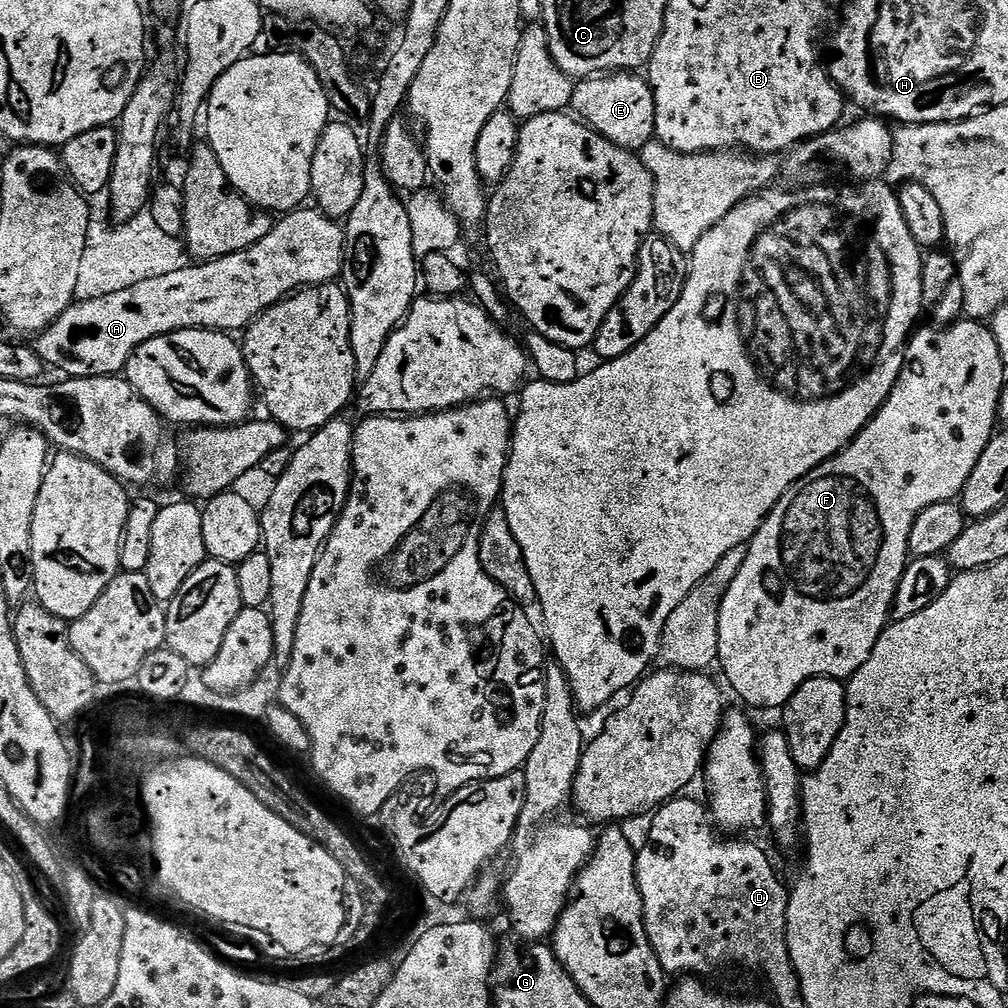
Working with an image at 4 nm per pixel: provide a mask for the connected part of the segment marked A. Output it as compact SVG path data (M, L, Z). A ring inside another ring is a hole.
M301 206L273 223L270 234L254 246L217 260L196 262L174 274L148 278L129 289L105 297L77 299L46 331L35 337L36 353L49 369L57 368L65 377L118 376L127 369L128 359L150 338L187 328L211 328L217 332L239 333L270 306L286 300L302 288L333 283L341 275L346 249L344 229L337 221L312 206Z

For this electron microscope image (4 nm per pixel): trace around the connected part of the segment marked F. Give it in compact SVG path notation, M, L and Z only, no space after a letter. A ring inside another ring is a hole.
M961 318L954 324L947 326L923 326L917 327L913 331L912 335L908 337L908 349L904 351L904 365L902 366L902 374L898 378L898 382L894 386L894 390L890 394L890 398L886 398L884 405L878 410L878 414L873 418L862 431L859 432L837 454L837 456L831 456L826 462L819 464L816 469L812 472L812 475L807 477L803 483L796 484L793 488L781 498L771 514L764 519L762 526L754 534L754 538L748 541L749 553L746 557L746 562L742 563L742 568L738 572L738 576L734 578L730 584L730 588L726 590L725 596L721 600L720 606L720 617L718 618L718 667L724 671L724 676L728 679L728 684L749 704L747 707L752 708L776 708L776 710L783 709L785 704L790 702L790 698L798 691L800 687L806 682L810 682L810 678L822 678L823 676L829 676L835 680L844 682L851 678L858 669L863 666L866 662L866 658L872 656L874 646L880 640L881 634L883 634L885 628L890 623L890 617L893 615L893 604L895 602L895 592L898 590L899 580L903 576L903 572L907 565L910 563L910 553L908 550L908 539L910 538L910 530L914 526L914 518L918 518L918 514L922 514L922 510L926 510L926 506L934 506L938 502L946 502L947 500L955 501L957 497L963 493L966 482L970 478L970 474L974 474L974 466L978 466L978 458L982 458L982 450L986 450L986 446L992 440L994 433L998 428L998 413L1000 411L1000 395L1006 391L1006 384L1004 384L1004 368L1006 368L1006 361L1002 358L1002 354L998 350L998 342L994 338L991 327L987 323L970 320L967 318Z

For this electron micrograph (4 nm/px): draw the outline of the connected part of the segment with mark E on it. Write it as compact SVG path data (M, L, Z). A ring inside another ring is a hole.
M614 72L581 79L573 90L571 111L602 138L627 152L639 153L656 135L656 107L652 88L643 75Z

